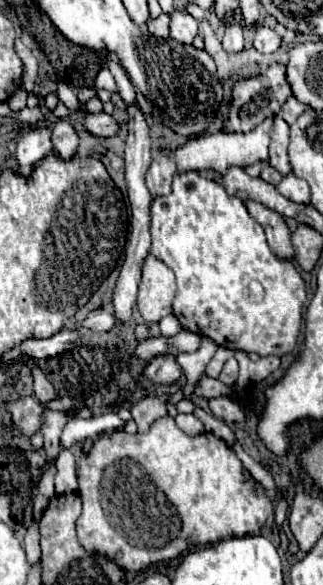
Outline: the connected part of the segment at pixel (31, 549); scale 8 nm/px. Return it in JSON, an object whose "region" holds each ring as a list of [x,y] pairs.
{"region":[[[32,521],[32,525],[28,527],[28,533],[26,533],[26,539],[24,539],[24,549],[26,549],[26,555],[28,555],[28,561],[34,563],[38,561],[40,557],[40,543],[38,543],[38,529],[36,529],[38,523]]]}

